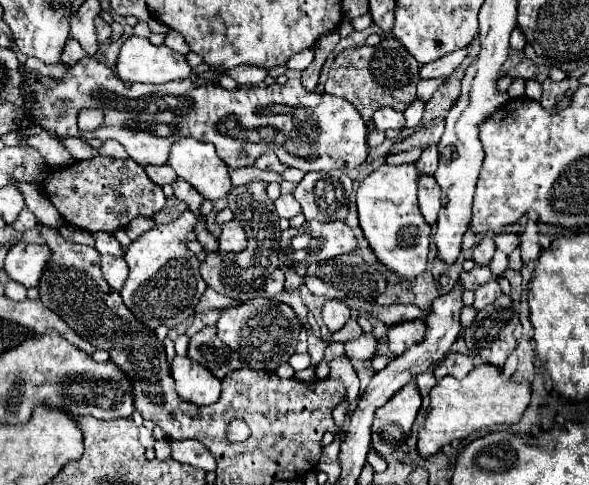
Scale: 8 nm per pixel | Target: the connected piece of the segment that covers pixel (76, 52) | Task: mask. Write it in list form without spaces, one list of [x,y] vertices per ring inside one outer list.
[[[70,38],[70,42],[66,42],[64,54],[62,54],[62,62],[64,62],[66,66],[72,66],[72,64],[80,62],[84,56],[86,56],[86,52],[78,46],[78,42],[76,42],[74,38]]]

